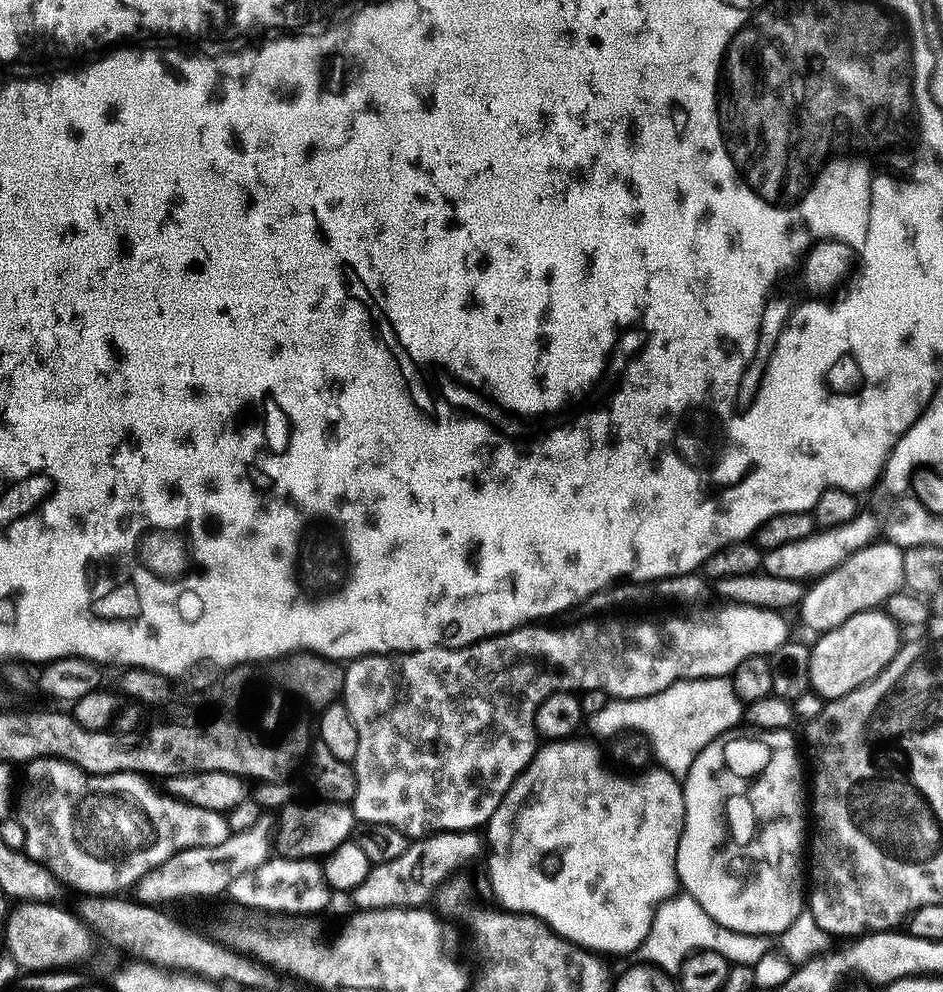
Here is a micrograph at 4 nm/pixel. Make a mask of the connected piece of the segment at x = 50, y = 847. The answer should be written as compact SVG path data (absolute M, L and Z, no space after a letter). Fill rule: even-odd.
M41 756L39 760L27 761L22 771L24 771L24 789L21 792L19 789L18 792L18 804L20 800L18 819L25 830L23 851L31 860L50 869L61 885L68 887L69 884L70 887L77 888L77 893L80 894L108 894L106 884L92 882L92 878L96 878L98 872L102 874L102 866L76 852L70 832L72 792L84 790L88 786L86 784L88 773L56 756ZM62 858L64 862L78 862L78 864L62 864Z

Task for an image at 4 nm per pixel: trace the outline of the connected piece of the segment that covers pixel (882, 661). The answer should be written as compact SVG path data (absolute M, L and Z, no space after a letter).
M882 610L859 612L838 627L823 633L820 640L810 648L810 668L808 683L811 691L823 696L825 701L837 700L850 694L850 690L860 688L883 670L901 648L901 629Z

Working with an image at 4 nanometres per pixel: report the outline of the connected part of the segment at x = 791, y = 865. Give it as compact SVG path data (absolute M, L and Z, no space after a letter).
M783 728L774 729L772 731L753 731L753 736L736 736L737 734L725 734L719 736L714 742L710 742L710 746L706 746L698 754L698 758L694 758L694 762L690 766L688 775L683 777L684 785L684 829L680 835L678 842L678 854L676 855L676 878L679 887L683 889L687 895L694 898L694 902L698 902L698 906L702 906L702 910L706 910L706 914L710 914L710 918L714 918L714 922L718 922L722 927L729 928L735 932L742 934L754 934L755 936L766 936L769 938L779 937L781 932L785 932L790 926L790 922L794 922L794 918L798 918L798 914L805 911L806 908L806 832L804 836L804 824L806 828L806 772L800 769L800 756L796 753L796 740L791 736L791 731Z

